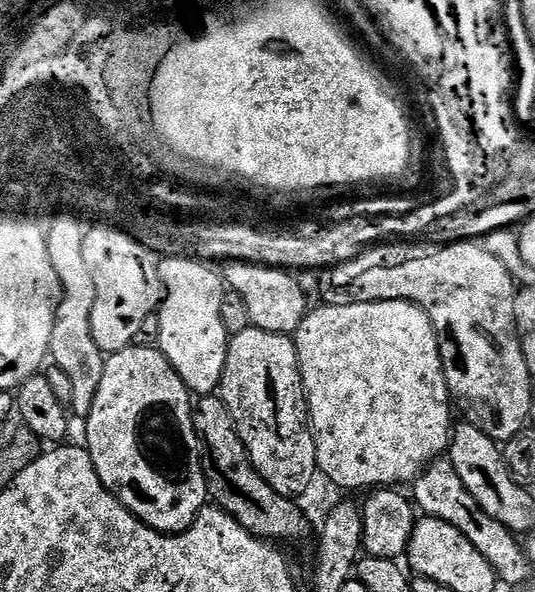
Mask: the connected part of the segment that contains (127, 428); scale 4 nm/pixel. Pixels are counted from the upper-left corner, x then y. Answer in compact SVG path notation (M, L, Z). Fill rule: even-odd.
M132 343L127 348L110 354L104 363L104 375L101 378L101 385L97 387L96 398L93 399L92 409L85 418L85 424L87 424L85 448L88 455L93 459L93 467L97 467L97 475L101 479L101 483L105 483L105 487L110 493L118 497L122 504L139 521L143 521L151 529L168 535L174 535L191 528L200 510L208 502L207 480L203 474L203 458L201 456L199 440L195 434L193 394L188 389L187 384L181 379L181 375L177 375L177 371L171 366L165 354L160 353L158 348L138 343Z

